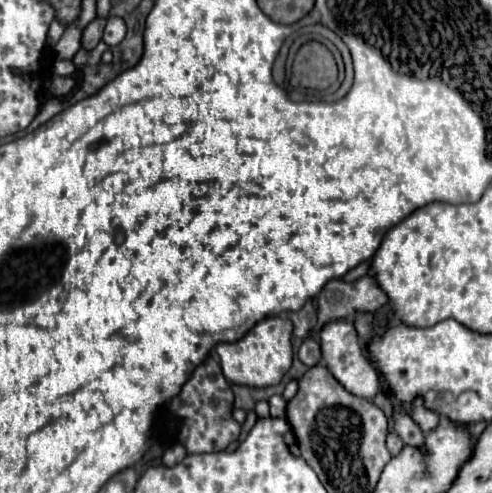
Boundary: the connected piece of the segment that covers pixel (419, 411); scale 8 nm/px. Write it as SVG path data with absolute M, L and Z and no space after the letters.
M415 399L415 401L413 401L411 411L413 411L413 421L421 427L423 433L429 433L429 431L437 429L437 425L439 425L439 417L437 417L437 413L425 409L421 399Z

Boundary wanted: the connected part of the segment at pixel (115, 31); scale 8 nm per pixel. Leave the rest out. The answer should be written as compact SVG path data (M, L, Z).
M109 15L107 17L107 25L105 25L105 31L103 31L103 41L107 45L119 45L125 37L125 21L121 17L115 17L115 15Z

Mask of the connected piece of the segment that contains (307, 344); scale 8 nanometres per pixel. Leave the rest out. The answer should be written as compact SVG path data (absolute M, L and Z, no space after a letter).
M307 337L303 341L303 345L299 349L299 359L307 367L313 367L313 365L321 363L321 347L319 347L319 341L315 337Z

